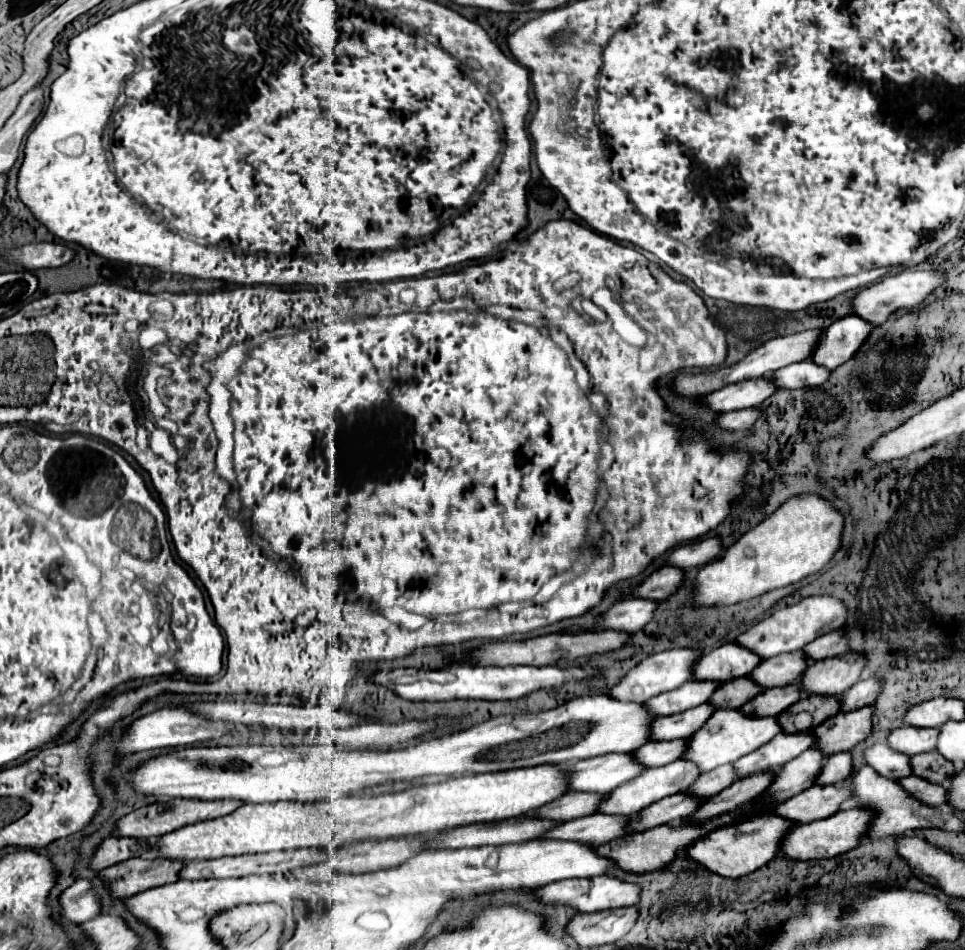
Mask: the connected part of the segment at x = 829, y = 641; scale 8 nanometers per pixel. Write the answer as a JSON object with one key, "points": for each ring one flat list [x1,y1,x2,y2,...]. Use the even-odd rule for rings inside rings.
{"points":[[842,630,824,634,824,636,816,638,814,642,810,642,810,644,806,644,802,648,802,652,804,652,808,662,824,660,824,658,834,658,834,656,844,654,846,650,848,650,848,644,846,644,846,636,842,634]]}

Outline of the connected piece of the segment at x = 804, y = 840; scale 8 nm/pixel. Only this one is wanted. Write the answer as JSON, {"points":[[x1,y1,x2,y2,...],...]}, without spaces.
{"points":[[852,808,852,810,838,810,836,814,832,814,828,818,814,820,814,822,808,822,808,824,794,824,782,836,778,852,784,858,790,858,790,860,834,858,834,856,844,854,844,852,848,852,848,850,852,850,852,848,858,846,858,842,862,840,862,834,866,832,870,820,872,820,872,812,870,810]]}

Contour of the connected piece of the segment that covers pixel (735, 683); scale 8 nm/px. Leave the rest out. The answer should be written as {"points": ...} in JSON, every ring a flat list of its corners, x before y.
{"points":[[746,676,742,678,734,678,728,682,722,682,716,692,710,696,710,704,714,708,740,708,744,702,748,702,750,698,754,698,756,694,760,694,762,690,758,690,758,686,754,686,754,682,750,682]]}

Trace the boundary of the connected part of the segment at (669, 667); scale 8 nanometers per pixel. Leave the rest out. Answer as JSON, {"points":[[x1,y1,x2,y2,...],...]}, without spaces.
{"points":[[676,648,676,650,666,650,660,654,652,654,648,658,644,658,638,666,634,666,632,670,628,670,628,674,614,684,606,694,610,698,622,700,622,702,646,702,646,698,652,698,654,694,662,694,666,690,674,690,678,686,682,686,684,682,690,680,690,662,694,658,698,658,700,652,694,650,686,650,686,648]]}

